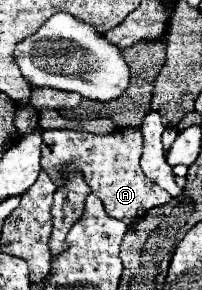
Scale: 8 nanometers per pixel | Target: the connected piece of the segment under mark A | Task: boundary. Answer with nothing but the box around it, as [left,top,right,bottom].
[42,128,172,228]

